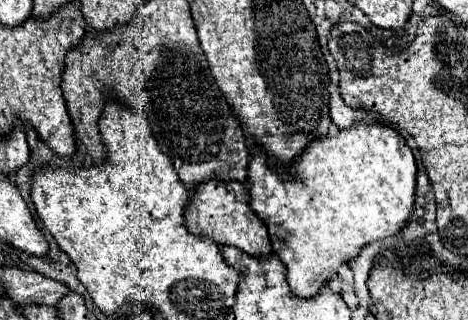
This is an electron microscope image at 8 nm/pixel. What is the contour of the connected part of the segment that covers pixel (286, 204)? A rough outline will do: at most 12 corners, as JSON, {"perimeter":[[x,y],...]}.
{"perimeter":[[361,121],[287,167],[251,143],[249,205],[297,297],[397,233],[417,167]]}

